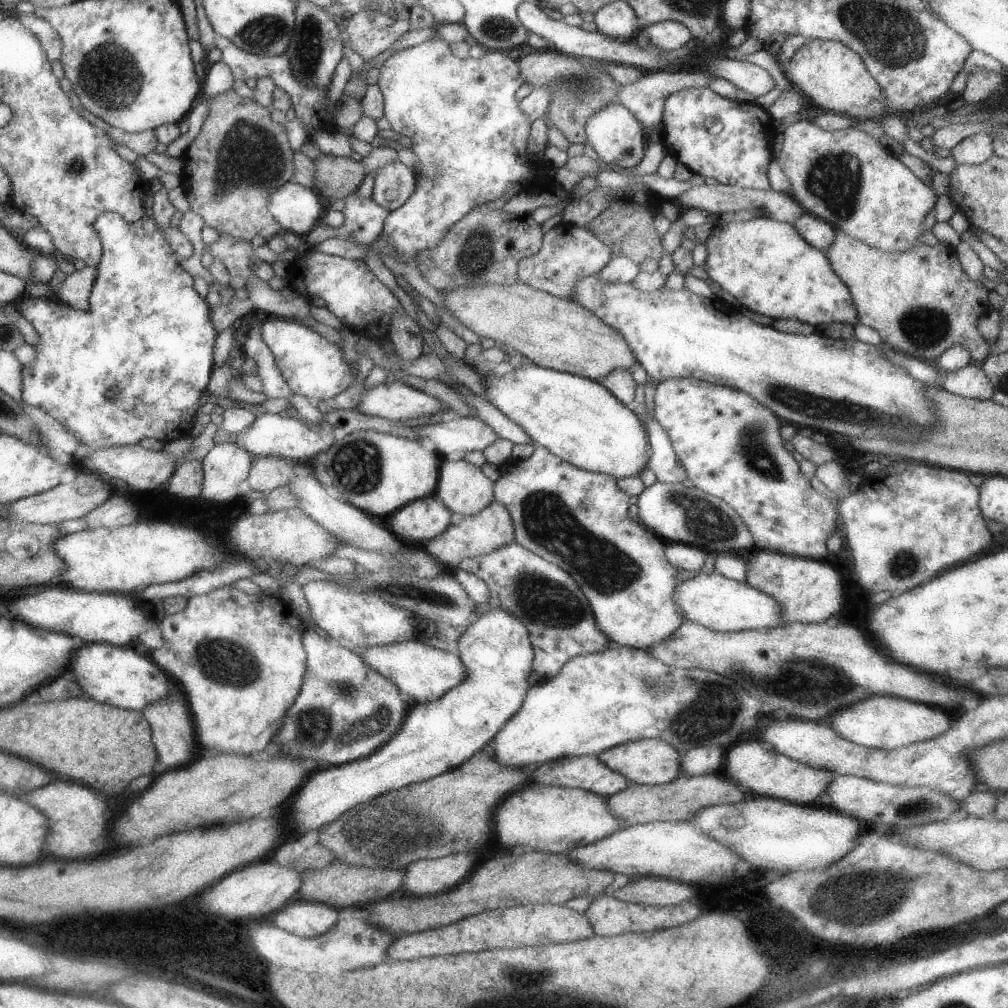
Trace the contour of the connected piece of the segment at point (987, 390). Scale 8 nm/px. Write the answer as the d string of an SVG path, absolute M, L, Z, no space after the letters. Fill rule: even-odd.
M972 362L955 371L945 372L943 389L967 399L991 399L992 387L979 364Z

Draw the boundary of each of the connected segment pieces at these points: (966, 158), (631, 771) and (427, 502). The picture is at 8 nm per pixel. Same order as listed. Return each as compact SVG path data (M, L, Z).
M980 133L961 140L950 152L956 164L982 164L994 156L992 139Z
M652 738L629 741L613 748L608 748L599 752L596 757L611 772L621 774L630 783L653 786L667 784L667 782L675 780L675 778L682 774L681 768L679 768L680 755L675 748L671 748L663 740Z
M428 496L397 510L391 516L390 531L405 545L422 545L436 539L454 520L435 496Z

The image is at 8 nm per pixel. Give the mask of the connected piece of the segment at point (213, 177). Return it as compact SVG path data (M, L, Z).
M232 89L213 96L213 99L208 101L208 114L199 133L181 156L184 168L179 177L190 210L195 212L206 226L233 239L249 242L256 234L264 240L278 234L282 230L281 226L267 211L266 199L273 189L293 180L292 152L284 129L281 124L271 121L269 110L251 99L241 98Z

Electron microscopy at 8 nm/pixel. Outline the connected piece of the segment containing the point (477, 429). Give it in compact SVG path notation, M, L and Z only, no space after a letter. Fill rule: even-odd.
M454 416L447 422L425 424L413 430L417 441L432 442L439 457L449 462L461 460L466 452L482 451L499 438L490 426L475 416Z

